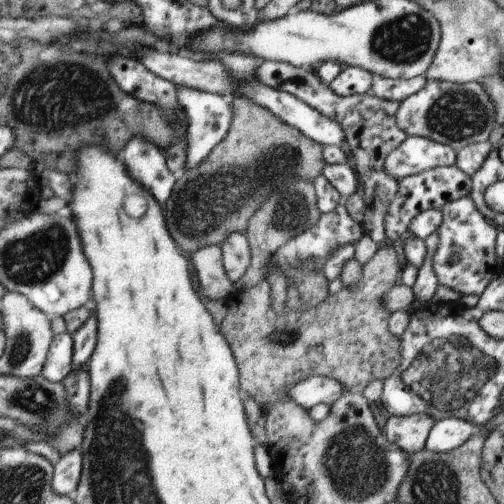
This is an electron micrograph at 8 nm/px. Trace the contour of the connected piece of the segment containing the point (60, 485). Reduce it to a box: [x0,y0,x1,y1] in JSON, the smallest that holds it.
[50,448,82,496]

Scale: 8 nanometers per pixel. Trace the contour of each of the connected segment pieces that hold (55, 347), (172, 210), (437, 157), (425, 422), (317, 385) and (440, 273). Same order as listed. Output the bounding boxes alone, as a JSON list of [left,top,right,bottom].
[[41,333,73,382],[165,97,326,252],[383,136,457,181],[383,414,434,454],[287,376,347,410],[431,196,499,295]]

